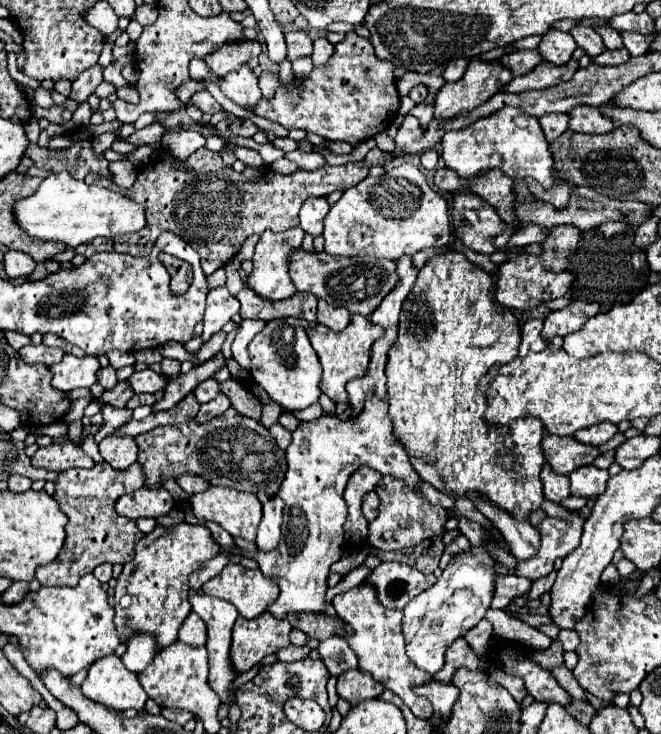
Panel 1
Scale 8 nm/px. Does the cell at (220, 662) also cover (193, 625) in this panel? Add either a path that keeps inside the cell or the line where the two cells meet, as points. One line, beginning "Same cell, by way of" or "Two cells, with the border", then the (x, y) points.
Two cells, with the border (192, 611), (194, 611), (194, 613), (197, 613), (206, 624), (207, 641), (205, 646)

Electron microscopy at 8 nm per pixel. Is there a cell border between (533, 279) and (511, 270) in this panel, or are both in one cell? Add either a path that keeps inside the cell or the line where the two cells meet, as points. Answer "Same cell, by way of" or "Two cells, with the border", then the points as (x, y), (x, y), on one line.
Same cell, by way of (525, 275)

